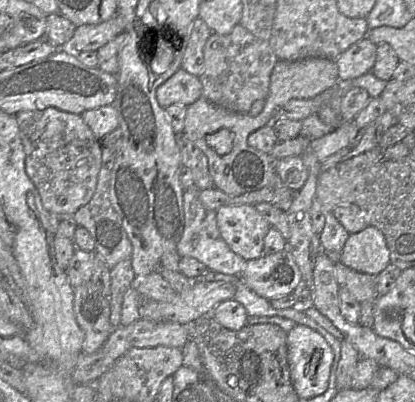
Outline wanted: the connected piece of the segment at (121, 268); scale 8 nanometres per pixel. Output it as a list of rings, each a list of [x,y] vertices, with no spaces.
[[[126,259],[110,269],[110,317],[109,321],[113,328],[120,326],[121,305],[125,292],[133,286],[135,279],[131,260]]]

